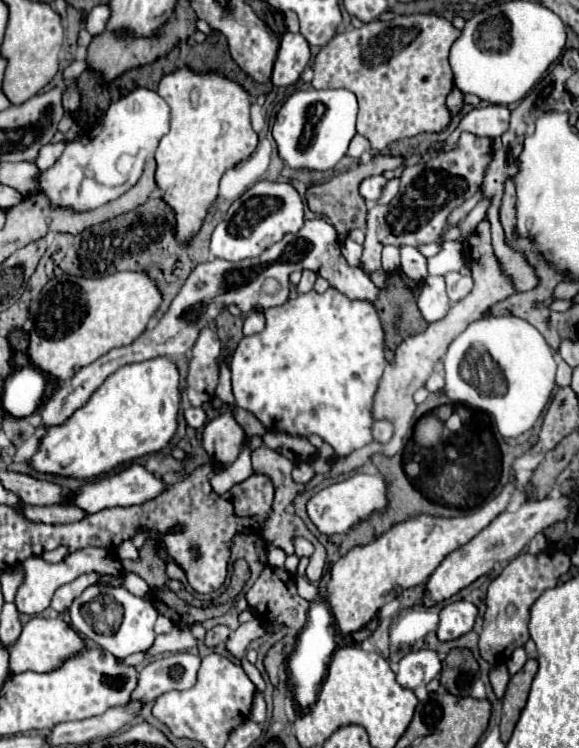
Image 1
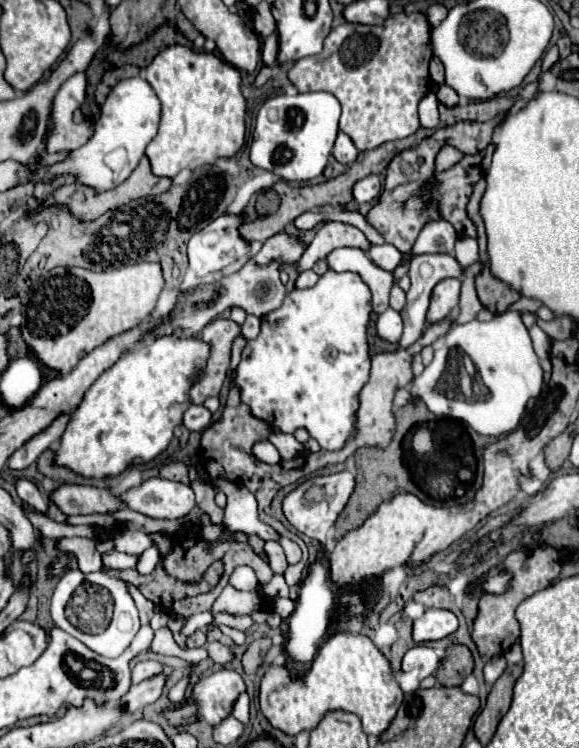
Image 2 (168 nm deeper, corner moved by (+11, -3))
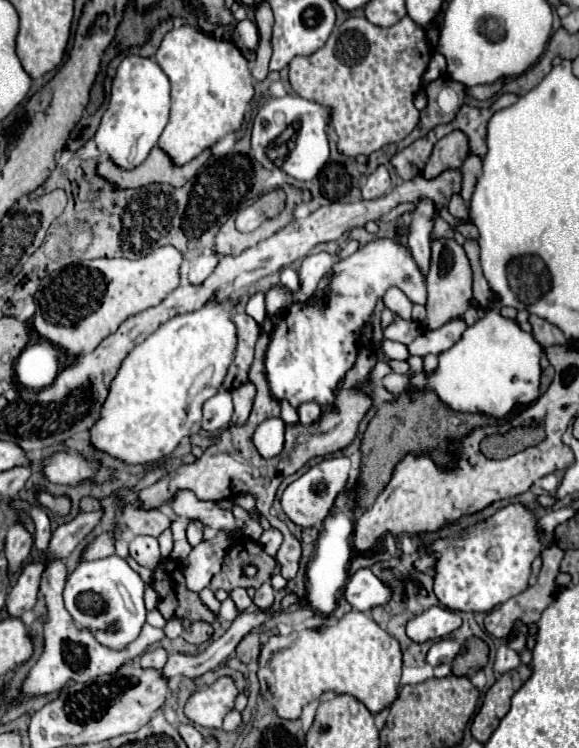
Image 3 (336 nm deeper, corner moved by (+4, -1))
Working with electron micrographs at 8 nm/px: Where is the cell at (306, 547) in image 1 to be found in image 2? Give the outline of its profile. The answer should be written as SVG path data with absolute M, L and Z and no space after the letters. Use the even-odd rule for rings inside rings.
M222 476L212 480L212 484L214 484L214 490L222 490L228 498L228 504L224 508L224 520L222 520L226 530L220 540L232 538L234 532L258 534L264 540L274 540L274 542L280 540L280 534L272 526L260 522L256 498L252 496L252 492L248 492L248 488L240 484L232 484Z

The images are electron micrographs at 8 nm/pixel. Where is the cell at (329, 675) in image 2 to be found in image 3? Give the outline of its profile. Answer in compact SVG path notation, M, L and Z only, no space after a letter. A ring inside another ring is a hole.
M351 610L339 618L335 626L319 630L303 628L287 636L277 634L267 638L261 646L257 678L263 698L269 700L277 714L287 720L299 718L301 708L327 690L351 694L377 714L399 694L401 662L399 642L379 628L369 616Z

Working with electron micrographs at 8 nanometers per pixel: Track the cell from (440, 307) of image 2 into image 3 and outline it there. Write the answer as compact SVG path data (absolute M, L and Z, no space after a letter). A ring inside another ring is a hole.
M439 238L431 244L431 266L427 272L427 318L423 322L425 330L435 330L447 320L461 316L473 302L471 294L471 266L463 246L455 238Z

